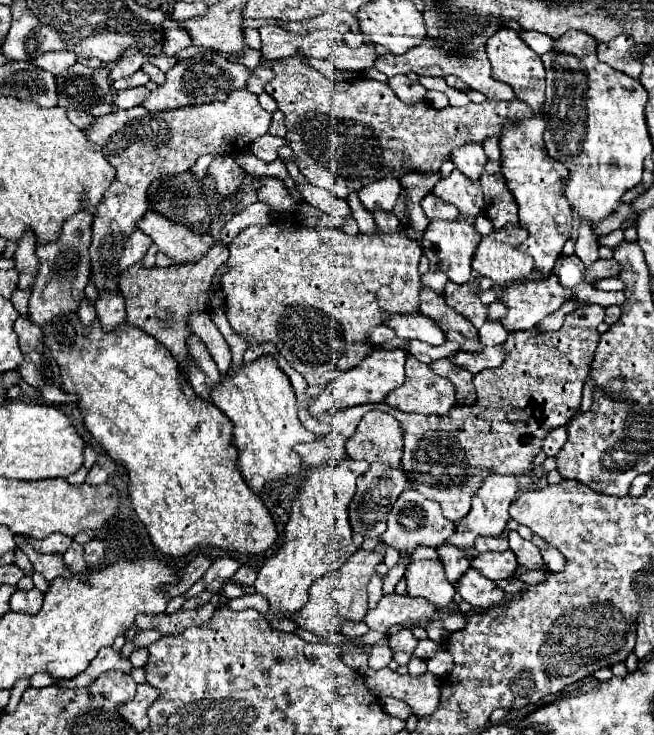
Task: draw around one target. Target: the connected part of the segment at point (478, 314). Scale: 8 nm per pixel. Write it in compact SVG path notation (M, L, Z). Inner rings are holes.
M472 270L472 276L466 284L454 284L454 282L446 282L444 288L444 300L450 308L454 308L460 316L464 316L466 320L470 320L474 324L474 328L478 330L484 322L486 322L486 306L480 302L478 298L478 288L480 288L480 272Z

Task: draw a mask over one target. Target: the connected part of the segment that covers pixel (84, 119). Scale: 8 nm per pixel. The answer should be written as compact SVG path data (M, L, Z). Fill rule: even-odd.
M78 109L67 111L67 117L82 131L86 130L86 128L92 123L92 120L95 118L90 116L90 114L88 114L86 111Z

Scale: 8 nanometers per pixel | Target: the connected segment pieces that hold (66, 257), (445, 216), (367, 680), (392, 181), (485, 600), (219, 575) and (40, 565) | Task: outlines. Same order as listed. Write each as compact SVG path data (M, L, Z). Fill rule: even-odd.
M80 210L62 224L62 234L56 240L46 244L36 244L38 274L34 278L28 312L38 326L48 324L58 314L78 310L78 302L84 296L84 288L90 276L90 256L88 256L90 226L92 226L90 212Z
M434 194L424 196L422 208L424 208L424 212L426 212L428 218L440 218L440 220L456 220L458 218L458 208L454 208L452 204L440 200Z
M388 666L380 670L368 668L364 672L364 684L378 698L390 696L404 700L416 716L432 714L440 704L441 683L439 678L430 672L422 676L410 676L410 674L400 676Z
M386 176L378 182L358 190L358 196L366 210L392 210L400 194L400 182L396 176Z
M474 568L464 572L464 576L454 586L462 600L466 600L472 606L490 608L496 604L504 604L506 598L506 594L500 588L496 588L492 580L480 576L480 572L474 572Z
M220 556L212 562L212 566L208 568L208 572L204 574L204 582L206 582L206 590L212 592L220 592L222 590L222 582L226 578L232 578L236 574L236 570L240 568L240 562L236 562L230 556Z
M16 536L16 546L28 556L28 560L34 566L34 570L40 572L48 582L52 582L58 576L62 576L62 578L70 578L72 576L72 570L64 564L60 554L42 554L30 542L26 542L22 536Z

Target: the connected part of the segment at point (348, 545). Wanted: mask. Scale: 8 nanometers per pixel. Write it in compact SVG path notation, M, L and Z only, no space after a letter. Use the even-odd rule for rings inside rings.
M346 458L346 460L332 460L330 464L304 470L304 476L302 476L304 484L294 494L290 520L288 520L286 532L284 532L284 542L278 548L278 552L264 562L264 566L260 568L258 578L254 582L256 592L262 594L270 602L270 608L274 614L290 618L292 612L298 612L302 608L302 604L308 600L310 584L328 572L336 572L356 552L356 546L352 542L352 528L348 522L348 504L356 492L356 478L360 474L364 474L364 470L368 470L369 467L369 462Z

